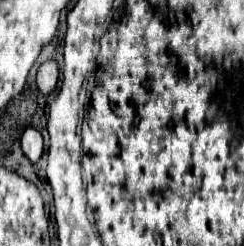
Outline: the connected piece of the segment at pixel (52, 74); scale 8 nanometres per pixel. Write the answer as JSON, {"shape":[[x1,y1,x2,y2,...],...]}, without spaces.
{"shape":[[53,60,45,62,39,66,39,72,37,72,37,88,43,96,49,96,55,86,57,86,57,80,59,80,59,70,57,70,57,64]]}

